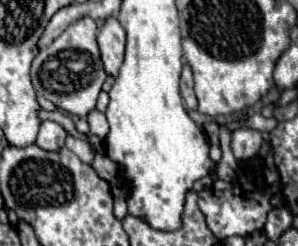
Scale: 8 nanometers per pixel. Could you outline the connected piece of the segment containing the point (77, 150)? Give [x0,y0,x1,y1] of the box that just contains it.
[65,133,95,163]

